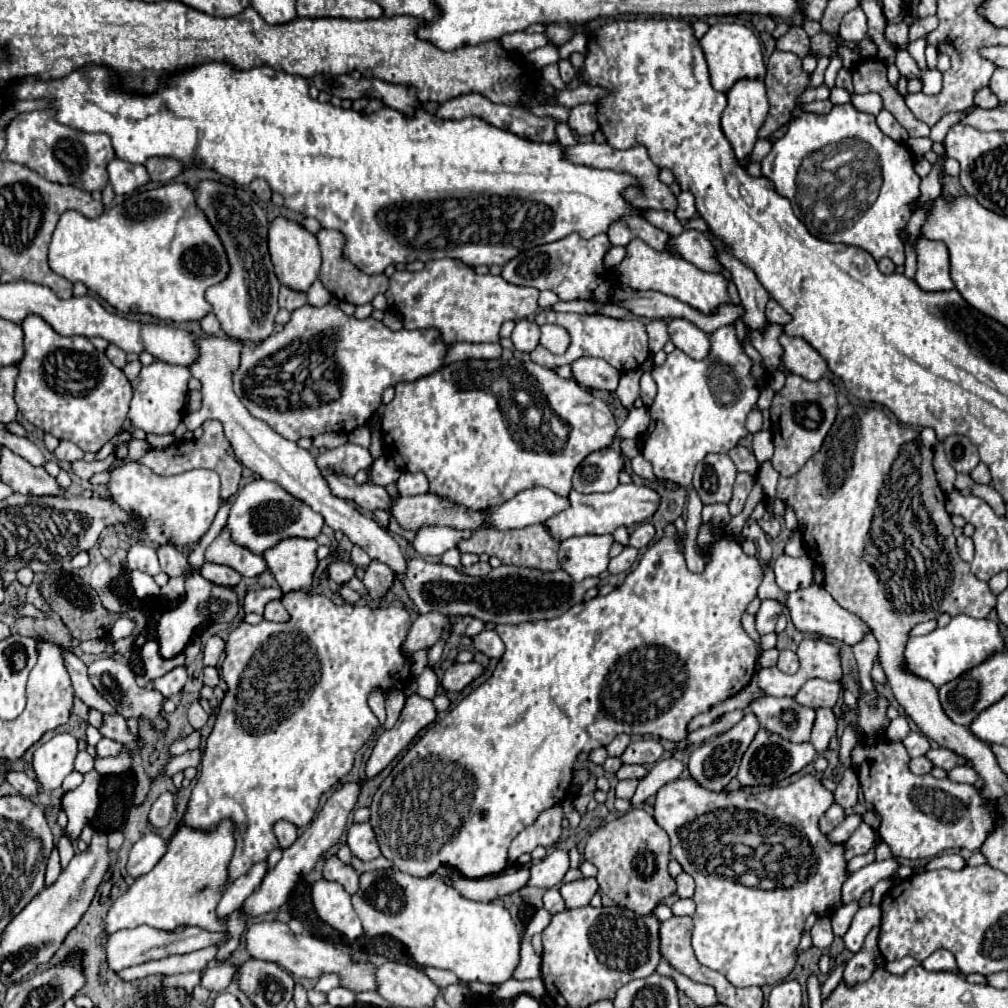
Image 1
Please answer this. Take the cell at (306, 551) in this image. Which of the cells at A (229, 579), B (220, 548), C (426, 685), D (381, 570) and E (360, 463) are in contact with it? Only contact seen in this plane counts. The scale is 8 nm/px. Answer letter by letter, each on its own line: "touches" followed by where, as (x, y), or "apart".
A: apart
B: touches (265, 562)
C: apart
D: apart
E: apart

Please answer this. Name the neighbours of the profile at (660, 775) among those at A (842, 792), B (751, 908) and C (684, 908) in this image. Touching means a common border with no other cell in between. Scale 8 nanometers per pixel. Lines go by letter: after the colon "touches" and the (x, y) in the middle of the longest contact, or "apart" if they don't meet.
A: apart
B: touches (666, 783)
C: apart

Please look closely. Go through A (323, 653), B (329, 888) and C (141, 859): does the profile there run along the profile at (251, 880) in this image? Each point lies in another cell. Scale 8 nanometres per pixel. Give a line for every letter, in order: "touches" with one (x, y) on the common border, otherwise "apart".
A: touches (248, 870)
B: apart
C: apart

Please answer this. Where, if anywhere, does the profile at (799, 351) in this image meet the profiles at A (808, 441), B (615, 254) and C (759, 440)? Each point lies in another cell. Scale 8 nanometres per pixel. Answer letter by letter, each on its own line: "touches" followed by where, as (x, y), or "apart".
A: touches (805, 377)
B: apart
C: apart

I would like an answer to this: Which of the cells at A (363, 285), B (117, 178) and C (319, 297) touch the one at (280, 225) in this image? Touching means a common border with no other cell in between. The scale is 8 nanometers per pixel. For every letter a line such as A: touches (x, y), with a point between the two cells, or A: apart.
A: touches (321, 255)
B: apart
C: touches (310, 285)

